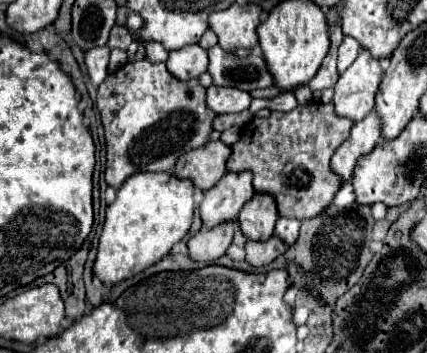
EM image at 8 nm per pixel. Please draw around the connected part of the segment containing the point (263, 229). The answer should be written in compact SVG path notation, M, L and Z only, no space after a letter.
M255 193L241 209L239 213L239 225L241 231L253 239L269 239L275 231L275 221L279 219L277 213L277 201L269 193Z

